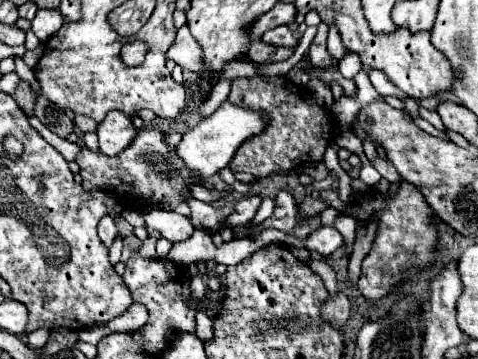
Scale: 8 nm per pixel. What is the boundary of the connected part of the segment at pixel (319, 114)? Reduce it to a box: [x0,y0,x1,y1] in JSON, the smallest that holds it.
[228,76,332,178]

